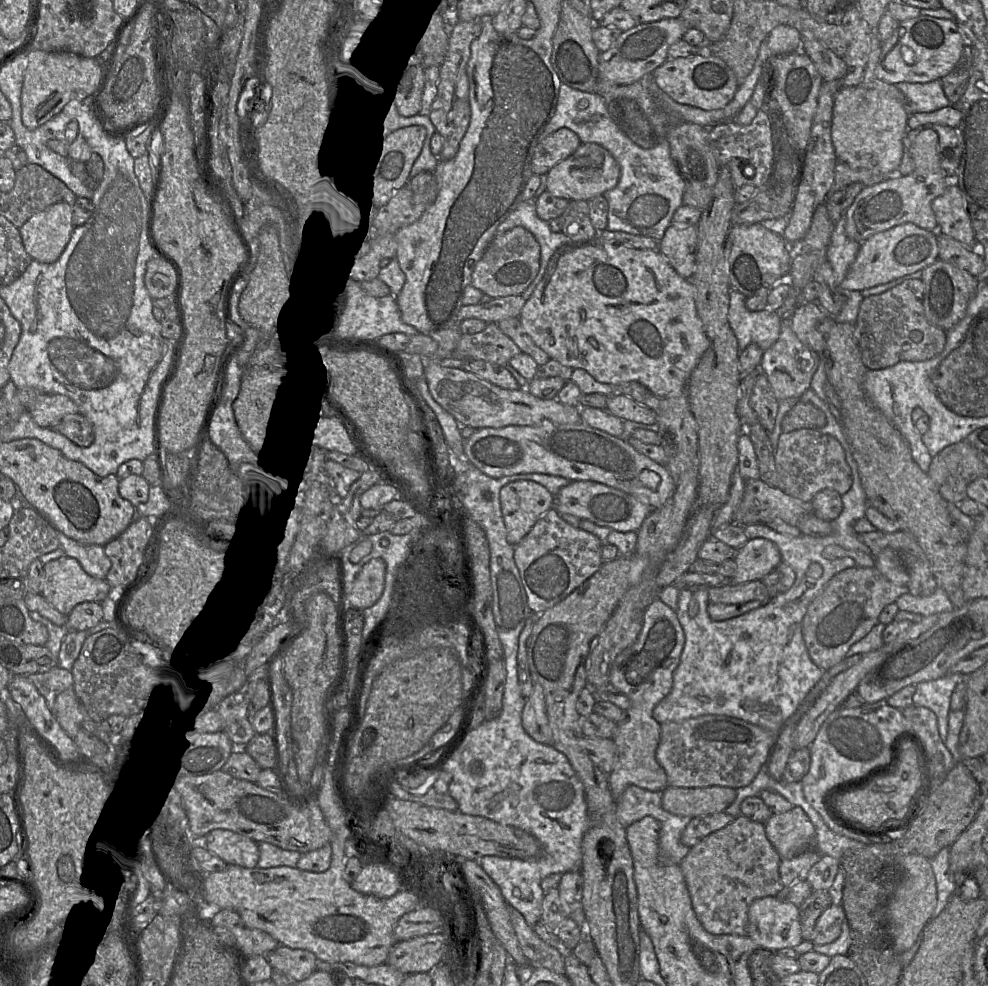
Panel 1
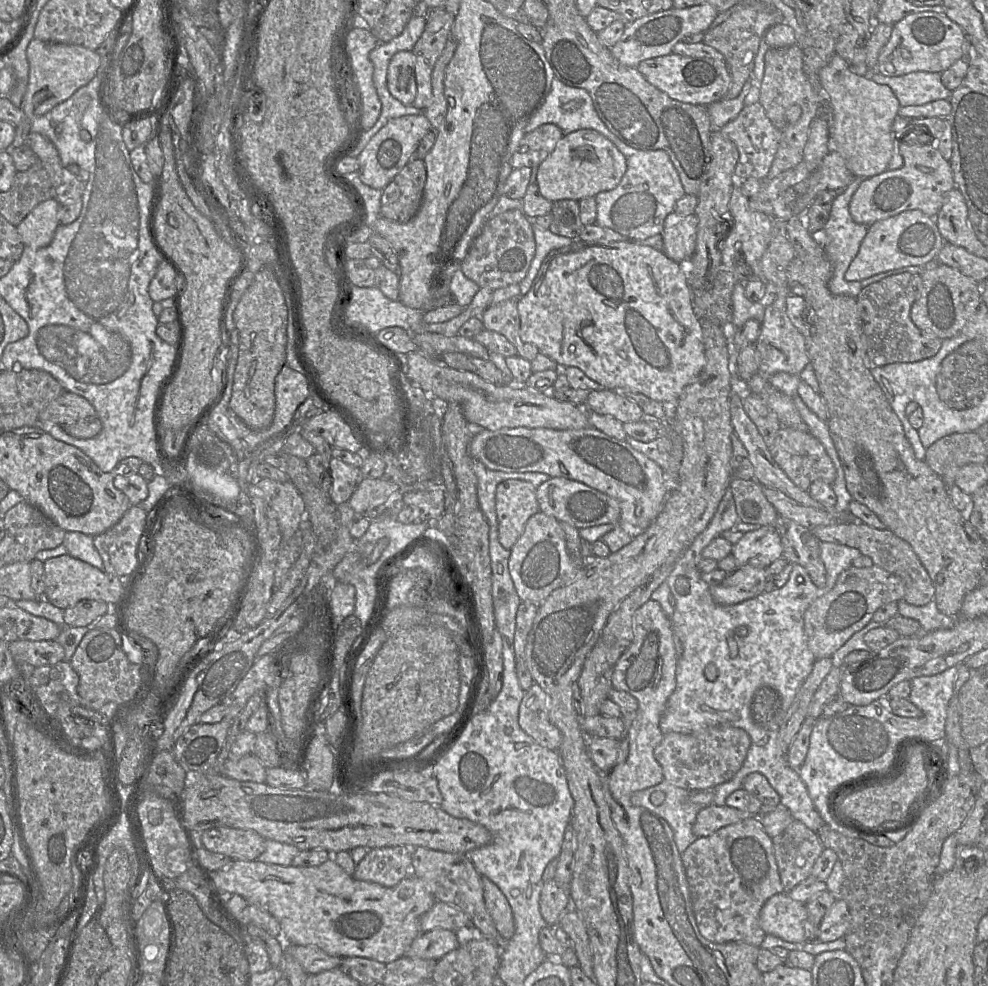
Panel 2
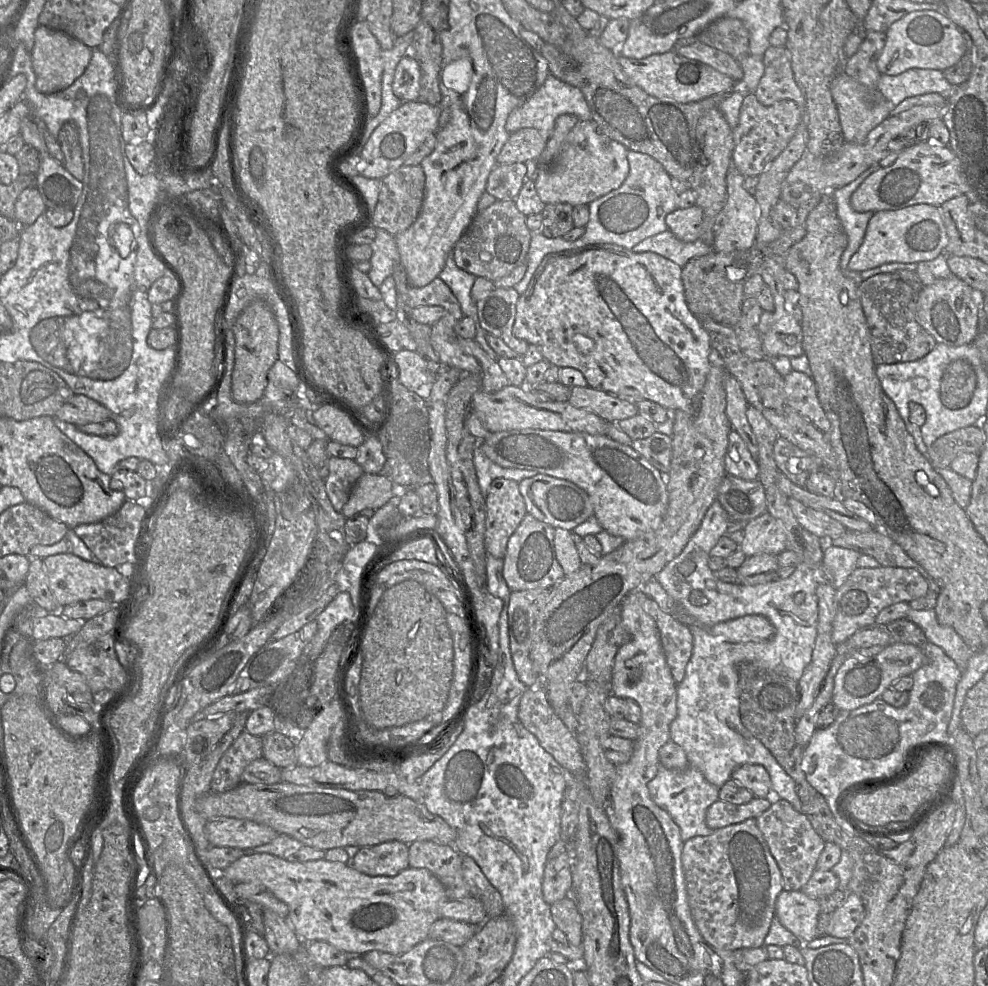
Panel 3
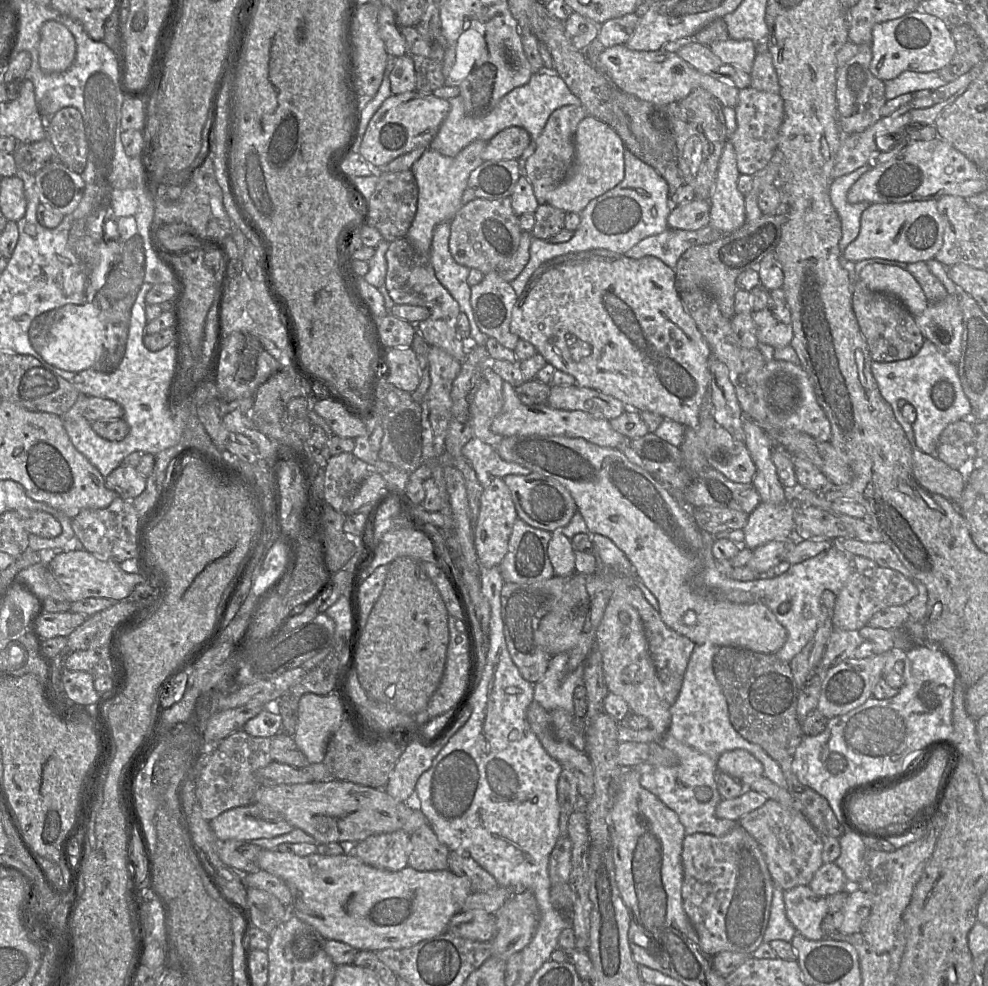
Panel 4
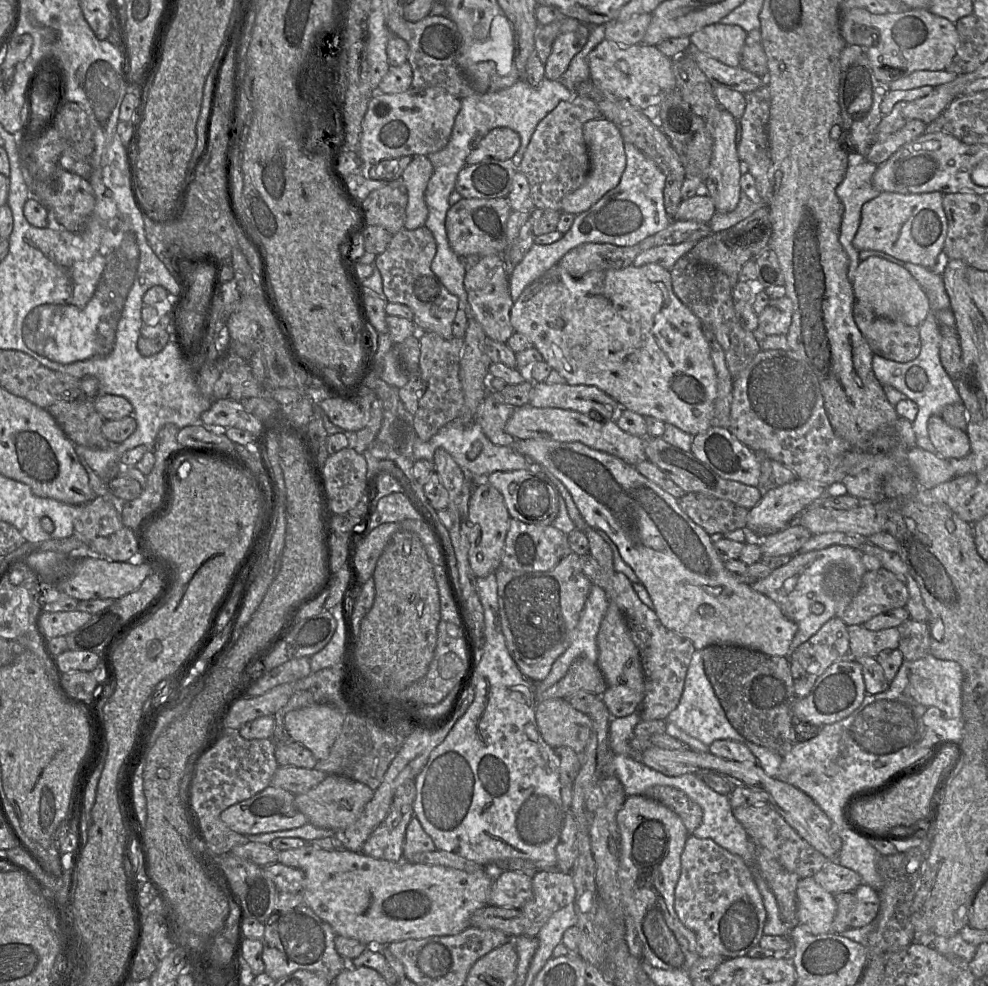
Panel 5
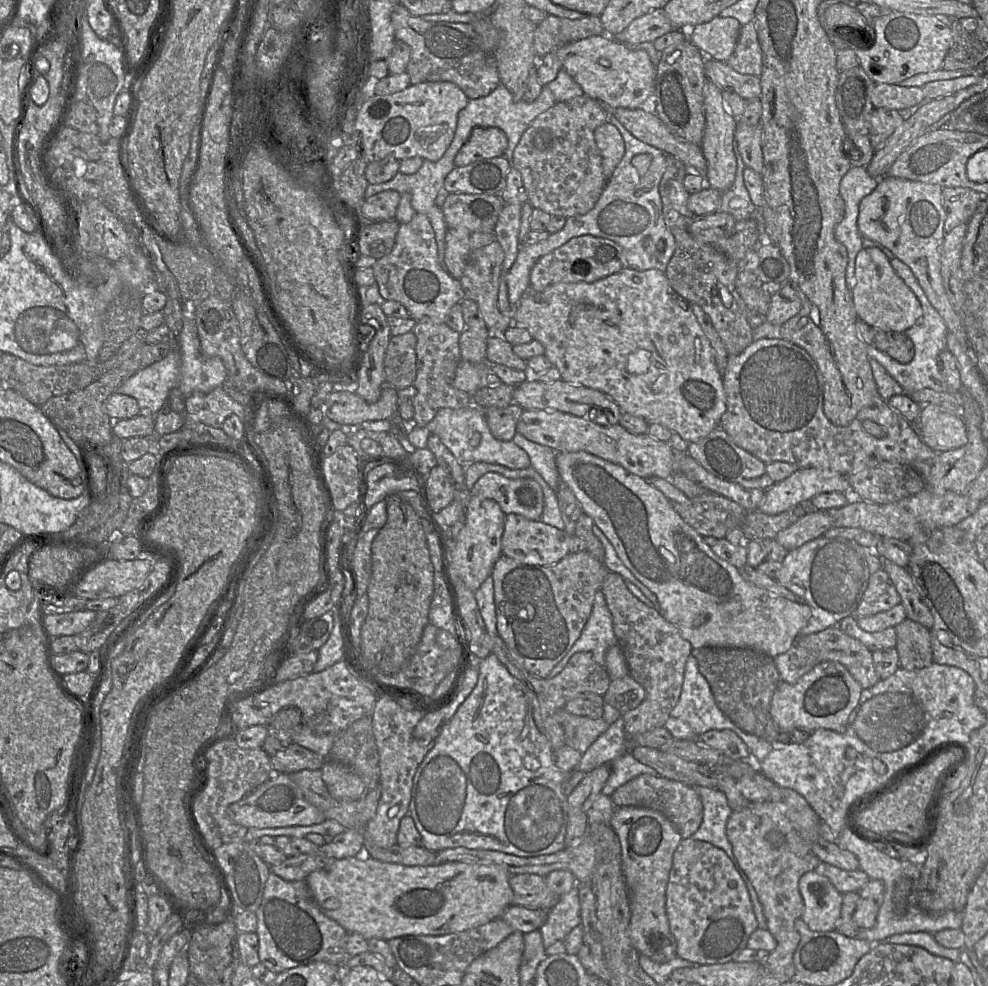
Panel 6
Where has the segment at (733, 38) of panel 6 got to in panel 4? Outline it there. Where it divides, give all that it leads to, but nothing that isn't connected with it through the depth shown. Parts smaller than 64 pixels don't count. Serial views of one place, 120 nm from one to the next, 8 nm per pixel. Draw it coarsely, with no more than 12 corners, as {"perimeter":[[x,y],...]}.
{"perimeter":[[717,41],[710,50],[724,63],[751,73],[756,44]]}

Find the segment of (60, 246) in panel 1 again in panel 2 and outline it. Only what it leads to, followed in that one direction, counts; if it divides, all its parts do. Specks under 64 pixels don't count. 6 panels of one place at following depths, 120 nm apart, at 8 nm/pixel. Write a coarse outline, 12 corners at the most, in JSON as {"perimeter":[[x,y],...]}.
{"perimeter":[[56,199],[45,200],[18,224],[25,246],[51,243],[60,225]]}

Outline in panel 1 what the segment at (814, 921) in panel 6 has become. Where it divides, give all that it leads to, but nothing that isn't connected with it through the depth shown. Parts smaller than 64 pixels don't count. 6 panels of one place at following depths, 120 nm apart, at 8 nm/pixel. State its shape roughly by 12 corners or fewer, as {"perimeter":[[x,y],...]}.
{"perimeter":[[768,896],[748,909],[746,933],[777,952],[803,940],[799,908]]}

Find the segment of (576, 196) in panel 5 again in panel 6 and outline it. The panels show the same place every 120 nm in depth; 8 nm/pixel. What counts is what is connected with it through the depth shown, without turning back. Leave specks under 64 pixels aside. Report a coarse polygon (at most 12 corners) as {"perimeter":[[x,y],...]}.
{"perimeter":[[608,121],[595,129],[606,185],[624,155],[624,140]]}

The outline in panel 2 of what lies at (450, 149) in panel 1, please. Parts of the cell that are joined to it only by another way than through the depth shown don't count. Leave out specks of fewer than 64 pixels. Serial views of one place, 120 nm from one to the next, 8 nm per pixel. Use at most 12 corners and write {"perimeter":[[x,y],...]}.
{"perimeter":[[451,37],[433,70],[433,96],[425,115],[433,130],[444,128],[447,66],[457,42]]}

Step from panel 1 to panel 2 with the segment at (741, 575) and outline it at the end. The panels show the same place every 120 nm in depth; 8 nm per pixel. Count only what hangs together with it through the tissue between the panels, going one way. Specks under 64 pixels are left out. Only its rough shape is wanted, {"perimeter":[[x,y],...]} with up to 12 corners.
{"perimeter":[[775,526],[744,533],[733,546],[738,567],[766,569],[783,557]]}

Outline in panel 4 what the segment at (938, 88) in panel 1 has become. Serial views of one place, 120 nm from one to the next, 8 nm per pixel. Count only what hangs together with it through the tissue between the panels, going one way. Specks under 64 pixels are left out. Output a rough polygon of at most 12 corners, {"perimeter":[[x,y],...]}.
{"perimeter":[[904,71],[885,81],[891,100],[947,83],[938,72]]}

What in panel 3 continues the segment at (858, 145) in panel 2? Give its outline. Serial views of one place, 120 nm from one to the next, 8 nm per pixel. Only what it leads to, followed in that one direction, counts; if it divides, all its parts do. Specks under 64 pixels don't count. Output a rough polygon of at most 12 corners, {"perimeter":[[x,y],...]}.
{"perimeter":[[843,71],[830,91],[845,142],[863,144],[895,107]]}

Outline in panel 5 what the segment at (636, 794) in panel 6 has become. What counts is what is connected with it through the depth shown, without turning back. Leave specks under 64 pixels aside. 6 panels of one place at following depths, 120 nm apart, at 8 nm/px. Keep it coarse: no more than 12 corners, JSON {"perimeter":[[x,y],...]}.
{"perimeter":[[664,785],[644,795],[674,811],[689,834],[703,811],[682,790]]}

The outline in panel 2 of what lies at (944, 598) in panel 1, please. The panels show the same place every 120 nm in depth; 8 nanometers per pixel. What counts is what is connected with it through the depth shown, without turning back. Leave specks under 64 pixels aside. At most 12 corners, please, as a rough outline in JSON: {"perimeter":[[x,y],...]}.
{"perimeter":[[902,599],[898,614],[917,620],[923,632],[950,629],[957,620],[935,600],[915,606]]}

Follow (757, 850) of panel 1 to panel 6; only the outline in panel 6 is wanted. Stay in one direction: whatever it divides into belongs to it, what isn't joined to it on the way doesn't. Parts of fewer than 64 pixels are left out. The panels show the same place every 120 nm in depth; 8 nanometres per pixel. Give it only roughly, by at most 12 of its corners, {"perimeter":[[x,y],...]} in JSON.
{"perimeter":[[683,838],[666,913],[677,957],[733,961],[759,928],[726,852]]}

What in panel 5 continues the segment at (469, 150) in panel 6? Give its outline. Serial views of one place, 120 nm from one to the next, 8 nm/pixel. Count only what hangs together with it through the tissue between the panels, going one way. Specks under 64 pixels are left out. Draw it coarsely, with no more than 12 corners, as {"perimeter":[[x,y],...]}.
{"perimeter":[[497,127],[481,137],[466,165],[485,158],[511,159],[519,134]]}

